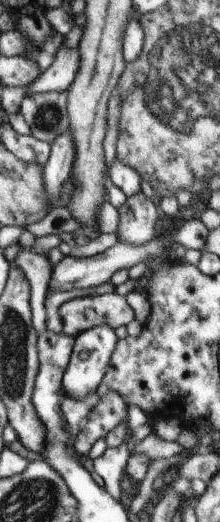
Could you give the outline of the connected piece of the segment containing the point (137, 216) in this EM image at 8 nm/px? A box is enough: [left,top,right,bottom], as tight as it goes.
[117,190,159,244]

